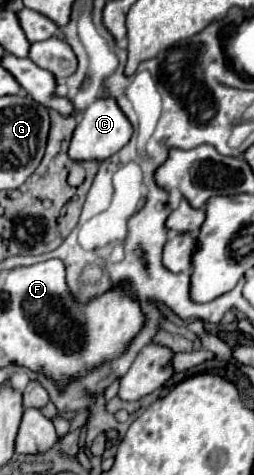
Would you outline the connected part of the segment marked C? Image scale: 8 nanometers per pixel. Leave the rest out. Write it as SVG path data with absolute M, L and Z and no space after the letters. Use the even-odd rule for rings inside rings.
M99 97L93 105L89 105L85 109L85 113L75 129L73 141L69 145L69 157L77 159L77 161L89 161L89 159L105 161L111 155L115 155L125 143L129 143L131 135L133 135L133 125L125 117L125 113L119 109L117 101L113 97Z

